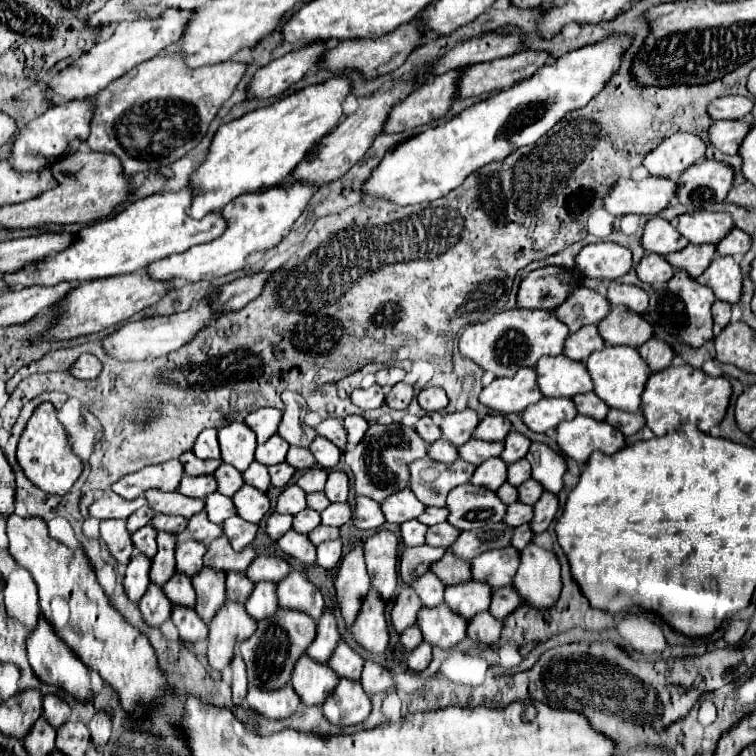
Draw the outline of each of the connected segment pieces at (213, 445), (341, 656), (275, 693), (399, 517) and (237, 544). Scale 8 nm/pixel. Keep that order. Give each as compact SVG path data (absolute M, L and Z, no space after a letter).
M214 428L204 430L204 432L198 436L192 452L196 454L196 458L202 458L202 460L220 458L220 446L218 446L218 434L216 434L216 430L214 430Z
M340 642L336 646L336 650L332 652L332 656L326 662L340 678L350 678L350 680L358 680L362 674L362 666L364 660L344 642Z
M290 684L284 686L284 690L272 690L272 692L250 688L246 700L252 710L256 710L260 716L266 716L272 720L290 718L300 704L300 698L296 696L296 692L292 690Z
M404 488L396 494L392 494L390 498L386 498L382 504L380 504L384 516L388 522L394 522L394 524L402 524L406 520L412 520L412 518L418 518L422 512L424 512L424 504L412 494L410 488Z
M232 516L232 518L228 518L222 524L222 530L224 530L226 538L230 540L232 548L234 550L242 550L242 548L246 548L254 540L258 526L250 524L250 522L244 522L240 516Z

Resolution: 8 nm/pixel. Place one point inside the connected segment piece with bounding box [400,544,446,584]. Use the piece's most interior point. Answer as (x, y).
(414, 562)

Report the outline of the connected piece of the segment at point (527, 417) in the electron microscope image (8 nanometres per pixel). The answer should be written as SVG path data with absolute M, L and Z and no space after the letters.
M542 398L534 406L528 406L522 412L522 422L532 432L554 430L560 422L572 420L576 416L576 406L570 398Z

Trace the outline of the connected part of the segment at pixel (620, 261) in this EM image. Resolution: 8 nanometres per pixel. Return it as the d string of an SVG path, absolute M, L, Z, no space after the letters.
M596 242L584 246L574 258L574 268L584 278L616 280L632 268L632 254L628 248L614 242Z

